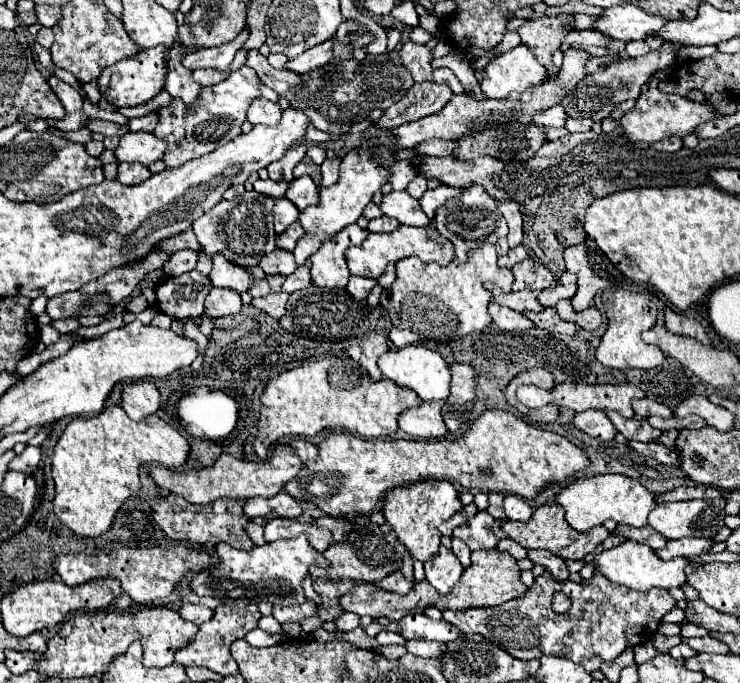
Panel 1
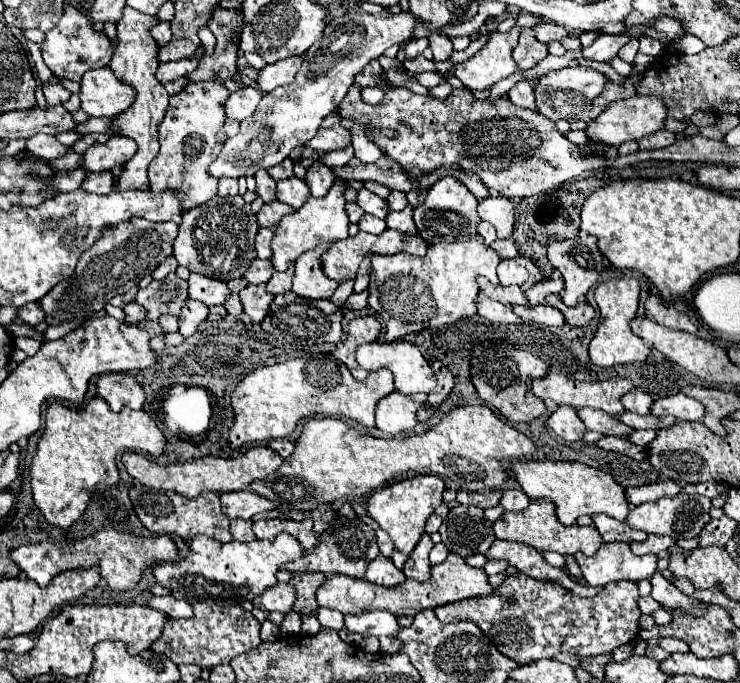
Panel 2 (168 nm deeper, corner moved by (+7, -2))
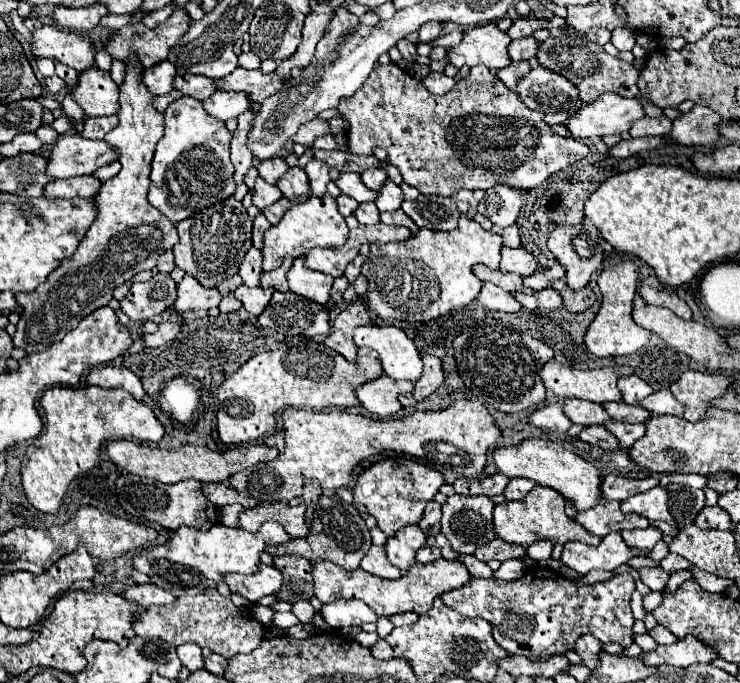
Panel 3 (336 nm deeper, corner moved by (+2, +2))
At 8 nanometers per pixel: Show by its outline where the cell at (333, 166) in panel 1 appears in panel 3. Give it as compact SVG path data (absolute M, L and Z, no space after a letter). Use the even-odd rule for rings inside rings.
M311 160L305 166L305 172L309 176L309 184L311 184L311 194L313 196L323 196L329 180L329 166L323 160Z

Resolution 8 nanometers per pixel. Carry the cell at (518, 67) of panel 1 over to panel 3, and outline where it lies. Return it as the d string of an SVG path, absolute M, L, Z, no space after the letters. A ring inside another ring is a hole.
M497 24L475 26L465 32L461 44L447 48L447 56L455 68L483 64L491 70L501 70L511 64L507 54L509 42L509 34L501 32Z

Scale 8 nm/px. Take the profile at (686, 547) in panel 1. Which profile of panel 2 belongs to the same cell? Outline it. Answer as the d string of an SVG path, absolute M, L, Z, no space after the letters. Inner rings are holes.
M650 534L644 542L630 542L630 548L636 556L642 556L642 554L658 554L662 550L668 550L670 548L670 538L668 536L656 536L656 534Z

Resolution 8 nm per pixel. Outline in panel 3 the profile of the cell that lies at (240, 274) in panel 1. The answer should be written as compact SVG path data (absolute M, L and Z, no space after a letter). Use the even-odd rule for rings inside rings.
M187 274L177 288L177 302L173 304L173 308L177 312L209 310L219 306L219 302L221 302L221 292L217 288L205 288L193 276Z

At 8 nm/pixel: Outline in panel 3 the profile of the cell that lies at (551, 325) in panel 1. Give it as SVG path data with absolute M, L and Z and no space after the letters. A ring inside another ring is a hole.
M553 288L533 292L529 298L535 304L535 308L541 308L541 310L559 310L559 308L563 308L563 300Z

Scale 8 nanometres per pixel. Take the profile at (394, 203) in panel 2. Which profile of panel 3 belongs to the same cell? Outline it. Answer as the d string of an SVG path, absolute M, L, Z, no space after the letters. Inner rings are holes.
M387 180L385 186L379 190L379 196L377 196L377 202L375 204L377 204L379 212L399 210L401 204L403 204L403 192L401 192L401 188L395 182Z

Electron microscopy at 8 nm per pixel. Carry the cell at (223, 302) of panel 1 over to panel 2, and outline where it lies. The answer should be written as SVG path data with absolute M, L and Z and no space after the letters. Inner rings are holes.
M190 300L190 302L186 304L186 308L180 312L180 328L178 328L178 332L180 332L184 338L190 336L190 334L194 334L194 332L196 332L196 326L198 326L202 320L206 320L206 316L208 316L208 306Z

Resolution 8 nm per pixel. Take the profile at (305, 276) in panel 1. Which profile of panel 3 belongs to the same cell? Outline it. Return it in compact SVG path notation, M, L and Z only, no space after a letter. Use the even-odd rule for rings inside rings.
M286 256L285 262L281 264L281 268L271 270L271 272L263 272L261 286L263 288L275 288L279 292L287 292L289 290L289 286L287 286L287 272L289 272L293 261L294 259L291 256Z

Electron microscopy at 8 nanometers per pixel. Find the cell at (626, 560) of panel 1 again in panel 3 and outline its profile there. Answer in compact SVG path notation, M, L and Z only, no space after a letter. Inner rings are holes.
M611 532L601 540L599 546L587 546L581 542L565 544L561 562L579 574L587 574L591 570L613 570L635 556L649 558L649 554L649 550L629 548L619 532Z

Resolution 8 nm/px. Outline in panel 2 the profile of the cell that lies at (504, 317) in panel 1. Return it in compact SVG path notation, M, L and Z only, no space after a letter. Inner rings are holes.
M482 292L478 294L476 298L476 306L478 306L478 314L486 320L492 320L492 322L502 322L502 324L516 324L520 322L520 316L514 314L512 306L506 306L506 304L500 304L488 296L484 296Z

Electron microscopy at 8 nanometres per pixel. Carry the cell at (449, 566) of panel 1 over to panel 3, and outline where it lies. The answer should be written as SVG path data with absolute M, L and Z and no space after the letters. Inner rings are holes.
M405 526L401 534L395 534L387 542L387 558L401 570L401 574L409 572L409 568L417 562L417 550L427 542L427 534L419 526Z

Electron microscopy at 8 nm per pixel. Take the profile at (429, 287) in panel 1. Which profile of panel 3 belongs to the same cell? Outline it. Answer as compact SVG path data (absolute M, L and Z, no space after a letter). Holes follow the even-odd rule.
M465 214L459 218L459 228L453 232L433 232L433 230L419 230L413 234L413 238L397 244L371 244L371 254L367 262L361 266L361 274L369 280L367 290L367 306L369 310L379 316L383 312L383 320L405 320L405 322L429 322L435 318L441 318L461 306L471 304L479 290L481 280L473 274L475 264L489 264L499 262L499 252L503 244L501 238L493 232L485 232L475 220L465 218Z

